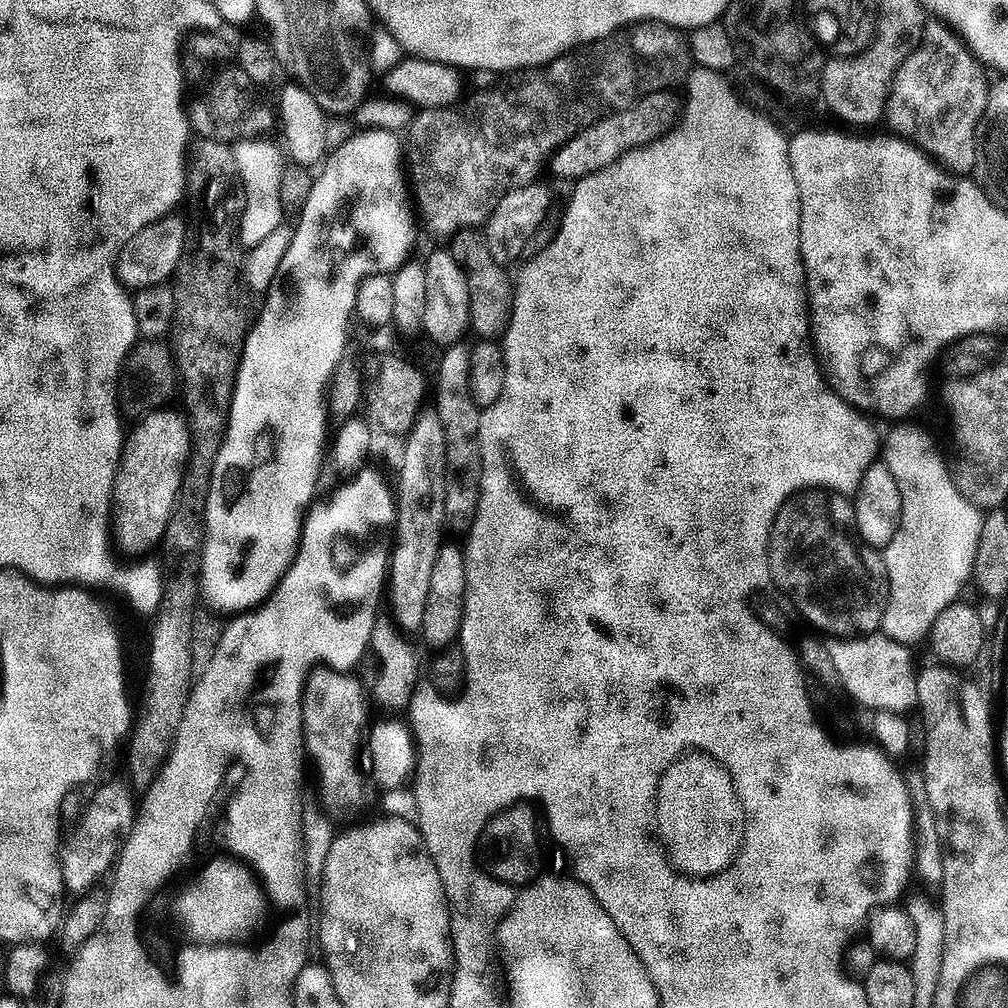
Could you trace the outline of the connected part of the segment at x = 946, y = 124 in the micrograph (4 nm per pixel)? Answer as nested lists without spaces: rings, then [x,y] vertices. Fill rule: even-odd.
[[[932,18],[924,25],[920,44],[902,62],[892,79],[892,89],[888,95],[888,105],[884,108],[886,124],[900,136],[905,136],[912,144],[917,144],[924,152],[933,156],[937,165],[949,172],[968,174],[976,167],[976,142],[978,129],[984,119],[988,90],[989,73],[985,65],[973,56],[968,45],[948,27],[947,24]]]

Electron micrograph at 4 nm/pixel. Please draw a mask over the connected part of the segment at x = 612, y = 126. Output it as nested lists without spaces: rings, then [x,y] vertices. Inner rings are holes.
[[[663,91],[651,92],[632,108],[622,114],[610,114],[600,120],[595,120],[588,128],[584,128],[574,138],[553,152],[550,157],[552,172],[560,180],[575,182],[582,176],[589,176],[592,172],[610,166],[624,154],[639,148],[642,144],[649,144],[663,136],[666,131],[664,124],[664,96]]]

